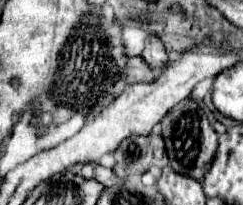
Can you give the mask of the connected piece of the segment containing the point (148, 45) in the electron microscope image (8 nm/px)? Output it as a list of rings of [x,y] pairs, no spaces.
[[[149,37],[145,41],[145,49],[141,53],[141,57],[145,59],[145,63],[149,63],[149,67],[153,67],[153,71],[161,73],[169,61],[167,57],[167,51],[163,47],[163,43],[157,39],[157,37]]]

